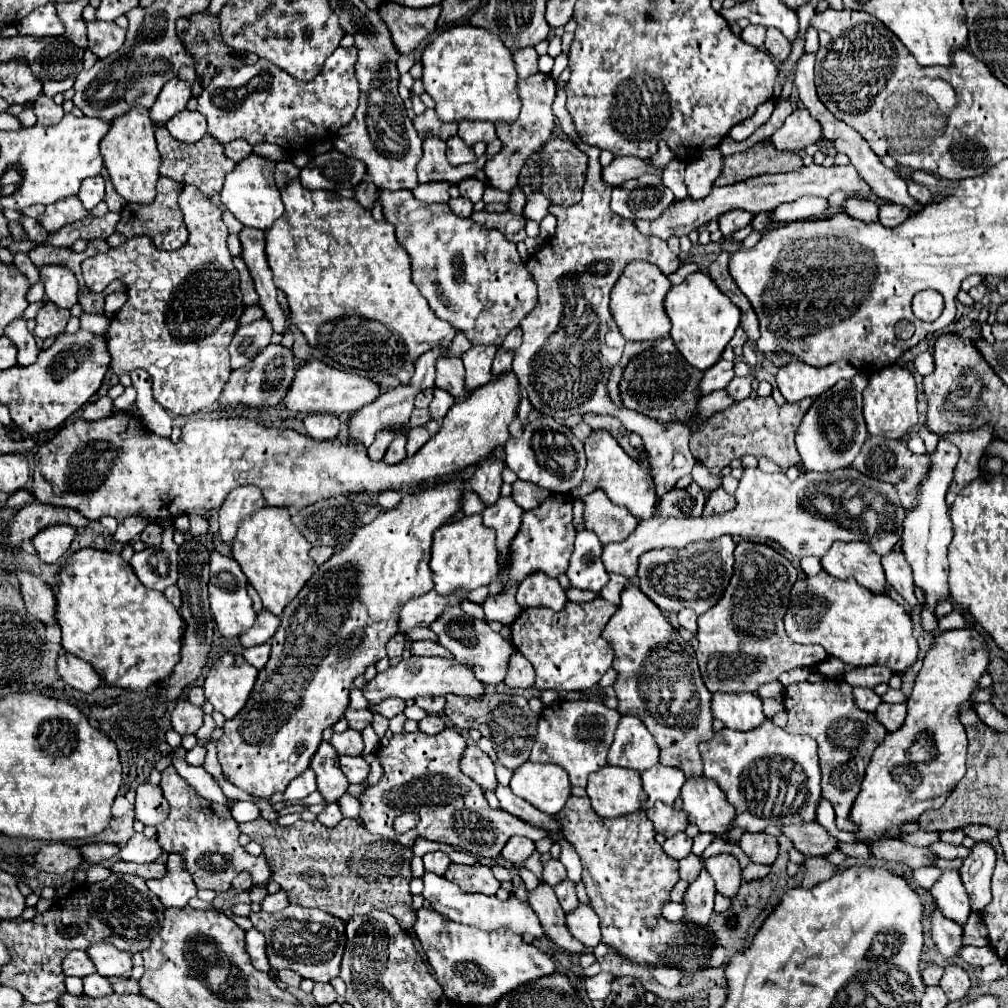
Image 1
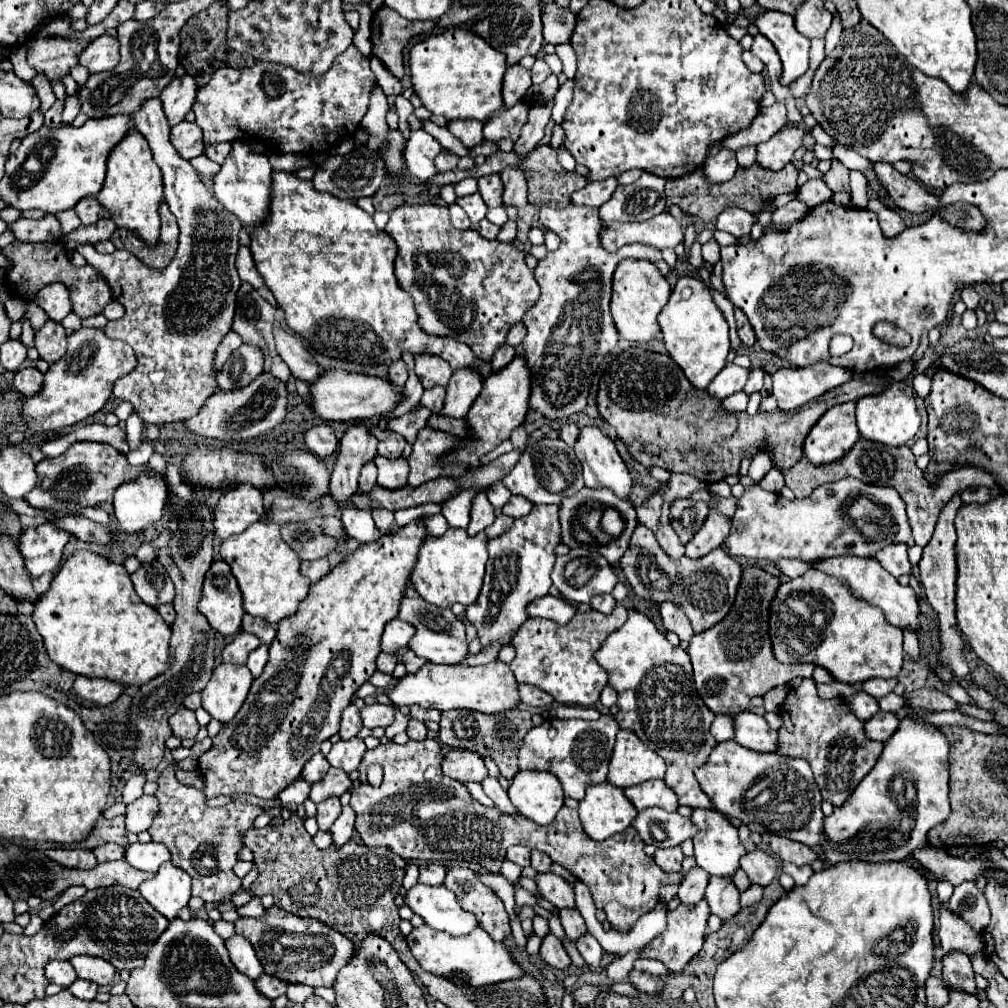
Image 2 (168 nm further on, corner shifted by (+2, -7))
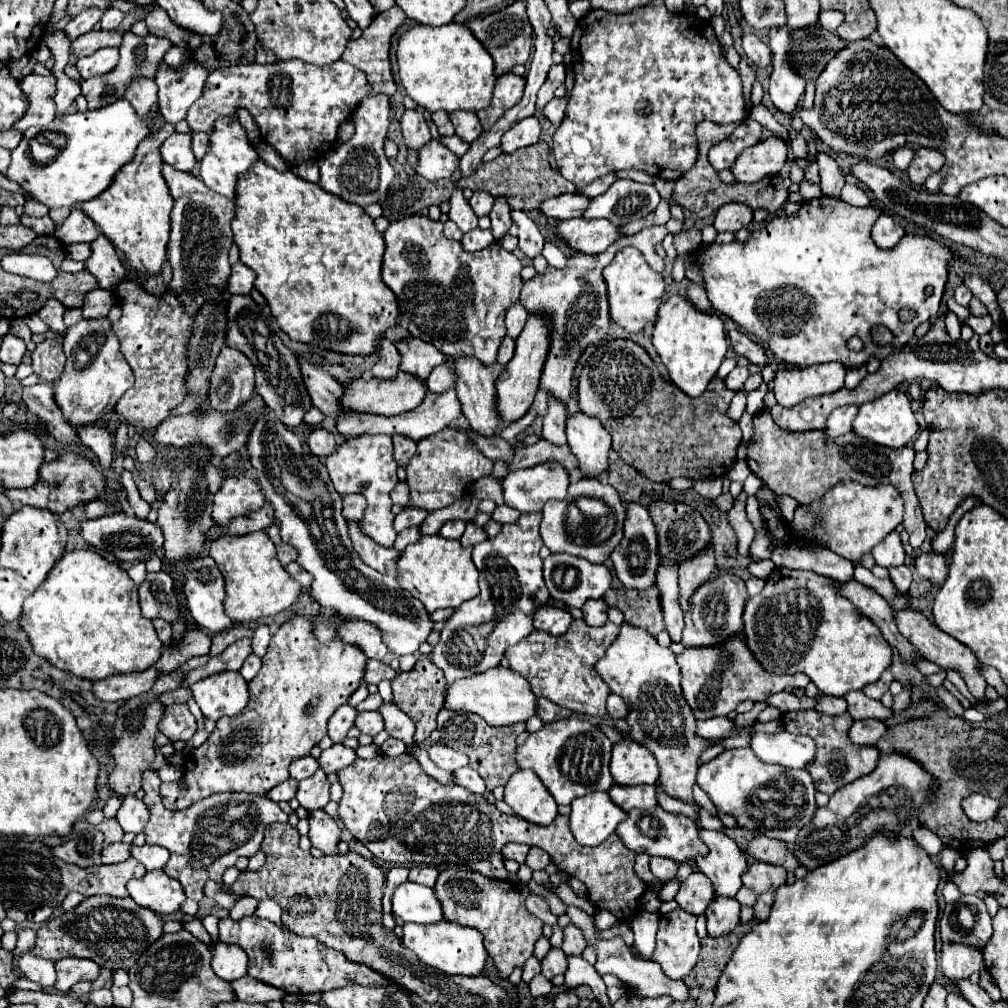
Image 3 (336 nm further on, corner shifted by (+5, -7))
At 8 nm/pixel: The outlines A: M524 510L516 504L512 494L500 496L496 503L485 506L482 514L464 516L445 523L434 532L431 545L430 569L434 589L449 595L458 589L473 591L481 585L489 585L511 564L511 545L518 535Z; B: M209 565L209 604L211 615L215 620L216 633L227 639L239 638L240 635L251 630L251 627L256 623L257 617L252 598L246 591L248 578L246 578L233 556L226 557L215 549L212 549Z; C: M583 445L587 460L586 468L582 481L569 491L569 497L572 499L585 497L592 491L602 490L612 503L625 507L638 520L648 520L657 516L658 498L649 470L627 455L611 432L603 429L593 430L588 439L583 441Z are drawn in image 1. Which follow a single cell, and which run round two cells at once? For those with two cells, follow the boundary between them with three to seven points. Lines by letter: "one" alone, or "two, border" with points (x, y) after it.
A: two, border (481, 514), (482, 521), (495, 531), (494, 546), (497, 566), (500, 572)
B: one
C: one

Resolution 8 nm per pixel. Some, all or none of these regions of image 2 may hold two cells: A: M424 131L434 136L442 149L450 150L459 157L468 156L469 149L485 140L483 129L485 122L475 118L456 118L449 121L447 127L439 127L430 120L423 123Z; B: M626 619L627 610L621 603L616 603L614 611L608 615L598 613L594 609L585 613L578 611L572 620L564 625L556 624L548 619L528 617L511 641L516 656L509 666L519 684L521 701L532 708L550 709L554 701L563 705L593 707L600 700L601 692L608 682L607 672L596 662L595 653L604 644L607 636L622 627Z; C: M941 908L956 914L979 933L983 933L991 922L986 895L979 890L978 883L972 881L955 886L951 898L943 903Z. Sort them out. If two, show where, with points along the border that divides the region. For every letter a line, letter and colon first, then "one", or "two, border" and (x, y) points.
A: two, border (447, 126), (447, 129), (468, 149)
B: two, border (519, 685), (535, 685), (547, 692), (554, 700)
C: one

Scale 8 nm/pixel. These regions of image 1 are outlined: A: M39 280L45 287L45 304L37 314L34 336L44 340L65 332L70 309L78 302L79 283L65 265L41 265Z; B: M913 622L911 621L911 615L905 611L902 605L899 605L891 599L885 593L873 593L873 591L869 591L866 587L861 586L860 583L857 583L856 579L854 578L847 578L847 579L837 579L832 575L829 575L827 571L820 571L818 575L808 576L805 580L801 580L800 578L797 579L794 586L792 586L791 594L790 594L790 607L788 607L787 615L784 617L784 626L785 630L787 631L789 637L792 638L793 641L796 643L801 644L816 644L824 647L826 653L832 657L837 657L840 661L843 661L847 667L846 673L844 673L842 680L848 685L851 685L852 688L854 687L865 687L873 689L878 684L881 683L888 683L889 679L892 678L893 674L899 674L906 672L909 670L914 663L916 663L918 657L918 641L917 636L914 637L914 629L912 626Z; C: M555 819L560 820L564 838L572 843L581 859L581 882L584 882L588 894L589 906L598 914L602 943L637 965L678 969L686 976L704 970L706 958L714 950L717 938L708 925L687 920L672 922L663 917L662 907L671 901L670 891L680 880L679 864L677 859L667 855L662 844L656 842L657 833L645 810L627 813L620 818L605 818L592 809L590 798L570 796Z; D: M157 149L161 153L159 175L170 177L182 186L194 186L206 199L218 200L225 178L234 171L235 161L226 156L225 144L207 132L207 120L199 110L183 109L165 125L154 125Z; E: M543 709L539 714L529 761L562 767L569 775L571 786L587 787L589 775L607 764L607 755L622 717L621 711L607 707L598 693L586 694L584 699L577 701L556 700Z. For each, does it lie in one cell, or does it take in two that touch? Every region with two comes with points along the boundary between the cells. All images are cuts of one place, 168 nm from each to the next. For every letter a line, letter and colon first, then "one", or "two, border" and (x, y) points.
A: two, border (45, 300), (51, 300), (58, 306), (69, 309)
B: two, border (847, 667), (849, 665), (868, 666), (870, 664), (882, 664), (893, 673)
C: one
D: two, border (165, 125), (165, 128), (175, 138), (186, 142), (197, 141), (206, 131)
E: one

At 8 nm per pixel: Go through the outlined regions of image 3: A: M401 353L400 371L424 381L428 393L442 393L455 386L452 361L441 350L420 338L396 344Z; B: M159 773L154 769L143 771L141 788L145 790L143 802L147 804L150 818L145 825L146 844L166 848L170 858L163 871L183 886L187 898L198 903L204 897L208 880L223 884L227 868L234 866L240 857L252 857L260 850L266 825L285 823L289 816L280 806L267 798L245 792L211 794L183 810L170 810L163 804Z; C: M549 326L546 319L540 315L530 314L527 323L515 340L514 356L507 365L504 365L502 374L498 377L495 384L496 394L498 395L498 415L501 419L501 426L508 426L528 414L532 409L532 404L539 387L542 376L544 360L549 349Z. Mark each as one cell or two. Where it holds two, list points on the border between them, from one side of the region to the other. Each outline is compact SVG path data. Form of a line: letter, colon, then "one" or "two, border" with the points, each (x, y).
A: two, border (448, 360), (437, 365), (424, 381)
B: one
C: one

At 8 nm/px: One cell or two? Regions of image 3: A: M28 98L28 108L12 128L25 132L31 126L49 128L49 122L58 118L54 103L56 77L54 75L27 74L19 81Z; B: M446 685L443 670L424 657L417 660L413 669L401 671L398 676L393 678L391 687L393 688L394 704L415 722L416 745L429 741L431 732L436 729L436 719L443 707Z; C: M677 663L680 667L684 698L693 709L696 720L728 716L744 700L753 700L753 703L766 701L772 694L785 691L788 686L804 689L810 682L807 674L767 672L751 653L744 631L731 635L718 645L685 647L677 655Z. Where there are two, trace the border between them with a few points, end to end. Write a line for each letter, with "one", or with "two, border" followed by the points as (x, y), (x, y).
A: one
B: one
C: one

